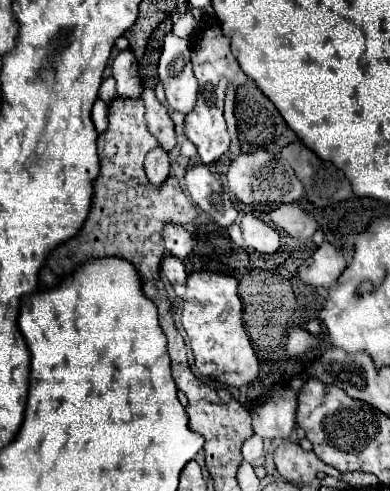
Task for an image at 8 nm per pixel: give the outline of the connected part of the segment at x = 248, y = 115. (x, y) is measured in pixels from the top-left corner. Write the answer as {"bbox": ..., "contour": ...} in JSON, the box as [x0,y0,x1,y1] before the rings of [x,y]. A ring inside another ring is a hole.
{"bbox":[236,80,298,154],"contour":[[[248,80],[242,88],[236,90],[236,120],[238,120],[238,138],[242,152],[270,152],[278,154],[286,144],[298,142],[298,136],[288,128],[276,106],[260,92],[260,88]]]}

